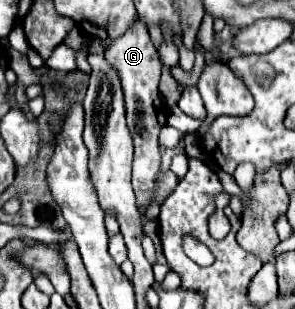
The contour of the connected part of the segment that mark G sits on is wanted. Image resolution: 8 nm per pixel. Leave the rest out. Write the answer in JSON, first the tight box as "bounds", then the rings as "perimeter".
{"bounds":[105,16,179,210],"perimeter":[[[135,16],[135,24],[131,26],[131,32],[125,32],[115,40],[115,44],[109,44],[105,50],[105,58],[109,64],[119,72],[119,80],[123,84],[123,98],[125,98],[125,112],[127,112],[127,128],[133,136],[135,146],[135,160],[133,160],[133,190],[137,194],[137,206],[145,210],[153,202],[163,204],[167,196],[175,190],[179,184],[179,178],[175,174],[161,174],[161,146],[159,146],[159,130],[165,126],[167,118],[167,106],[163,104],[159,96],[159,76],[161,76],[161,64],[159,54],[155,52],[155,46],[147,34],[147,26]]]}

